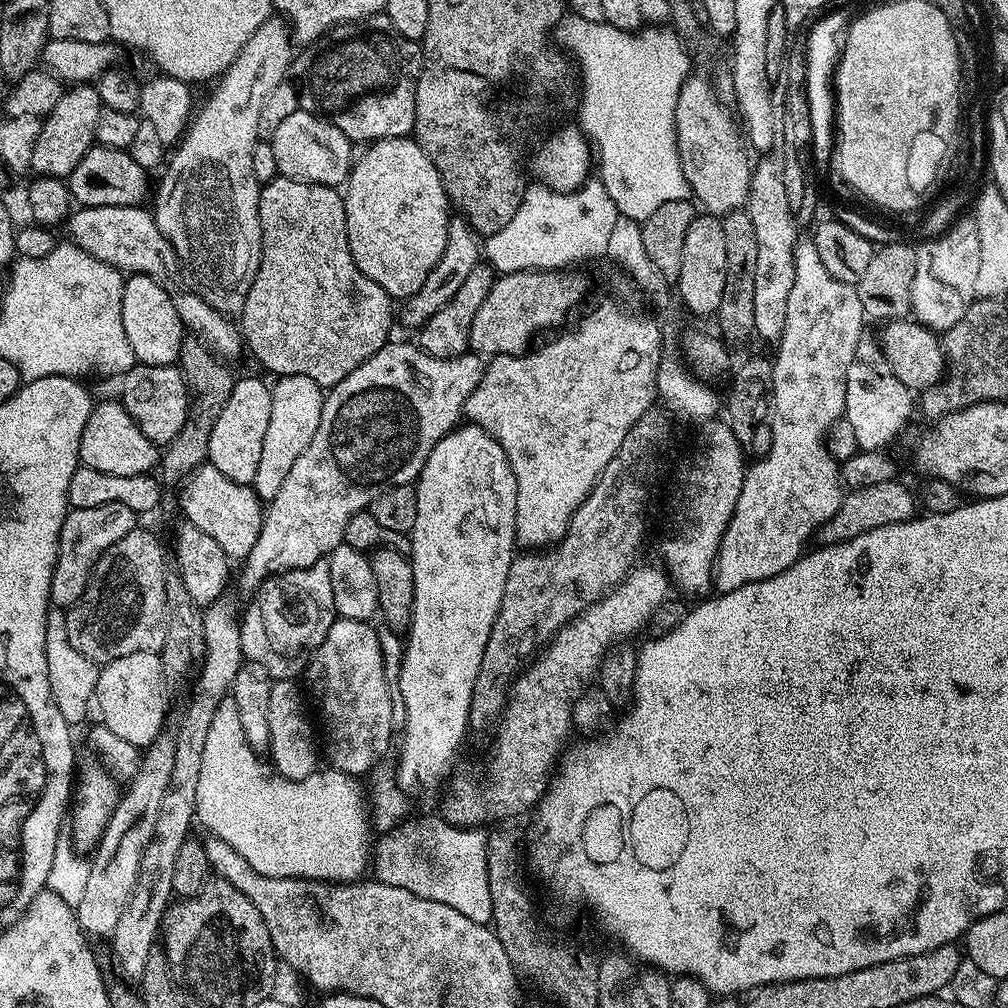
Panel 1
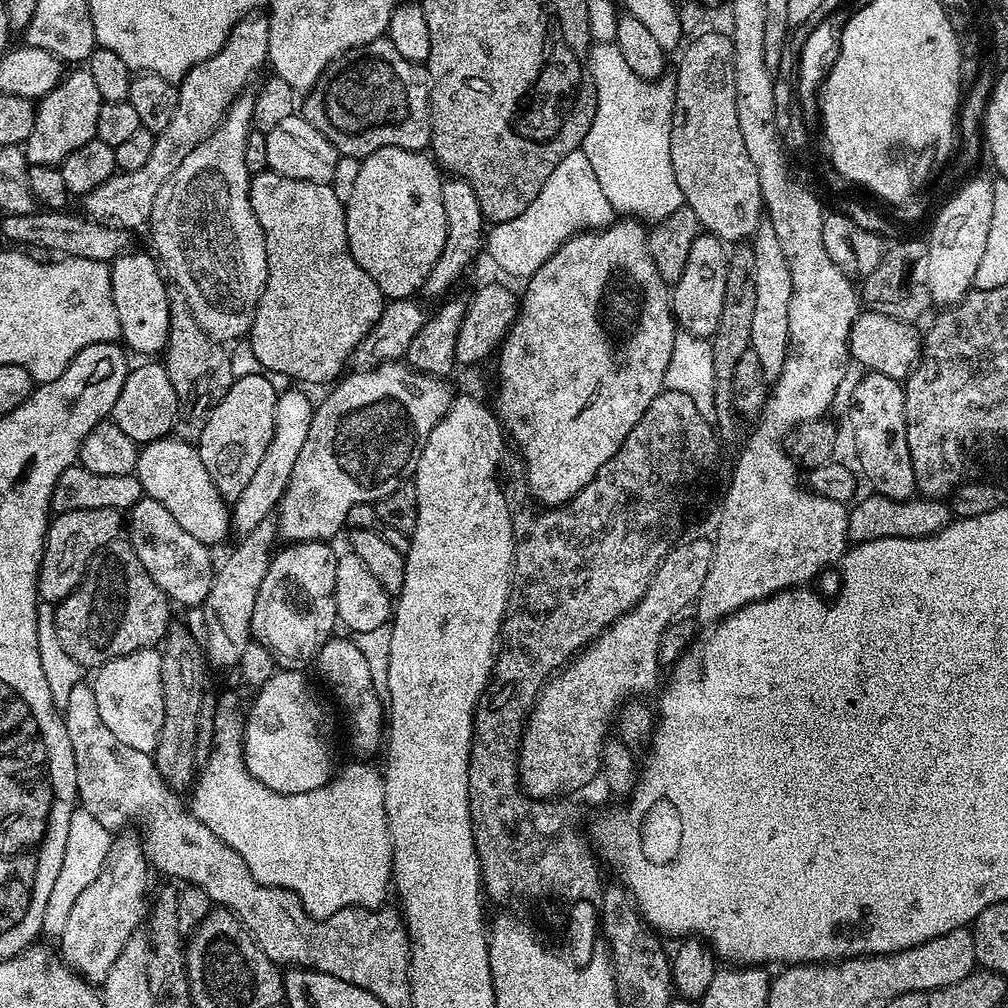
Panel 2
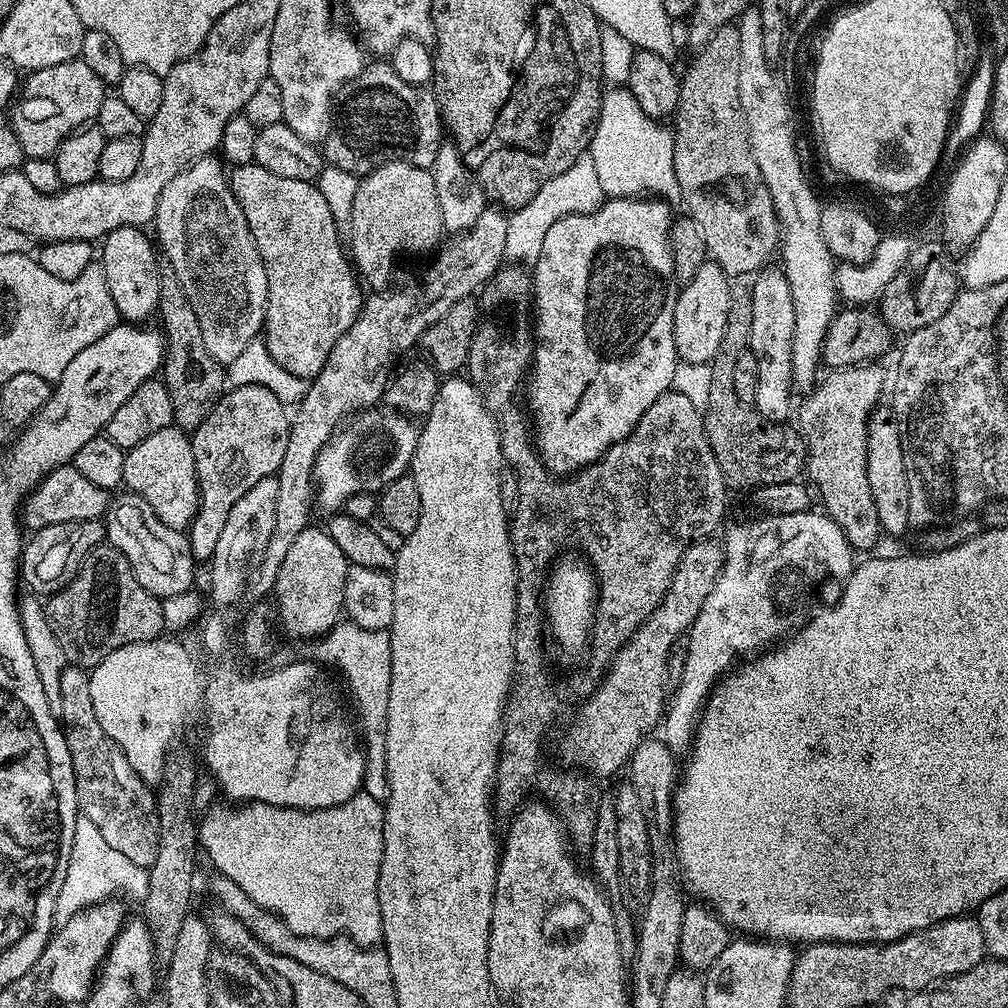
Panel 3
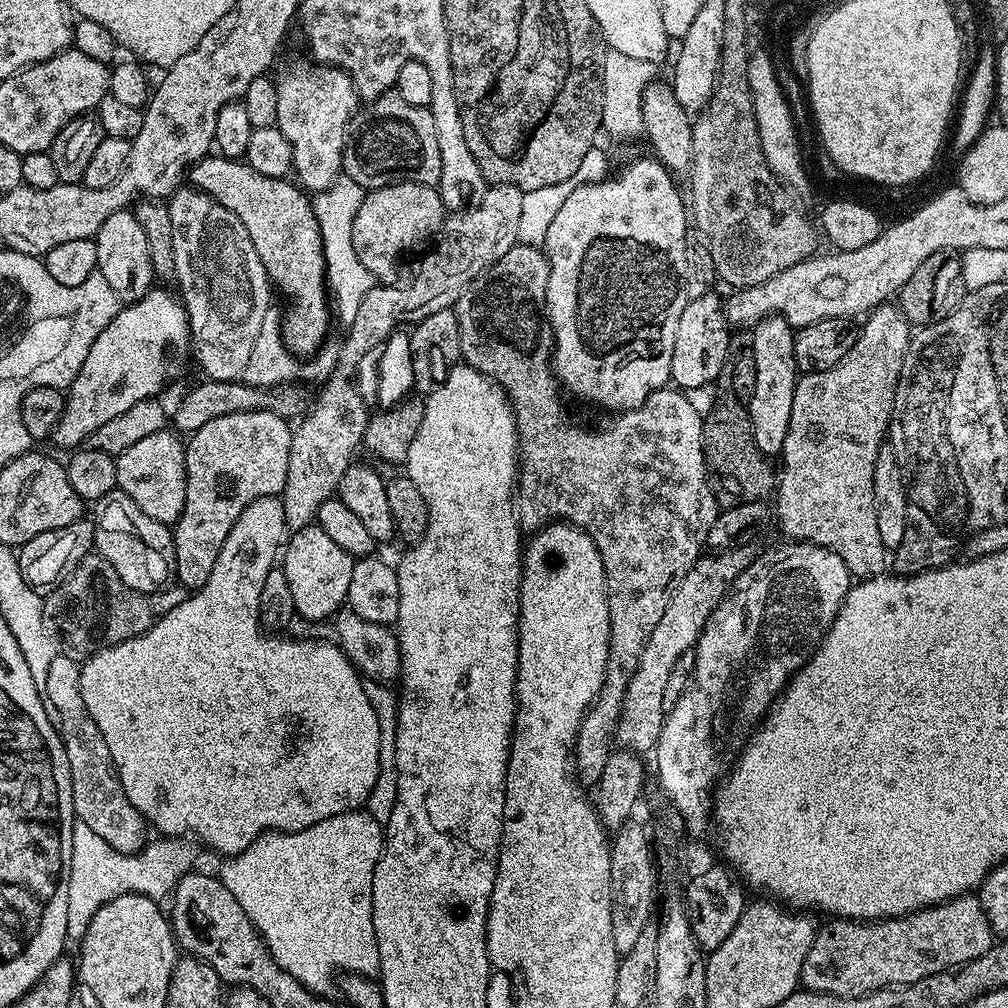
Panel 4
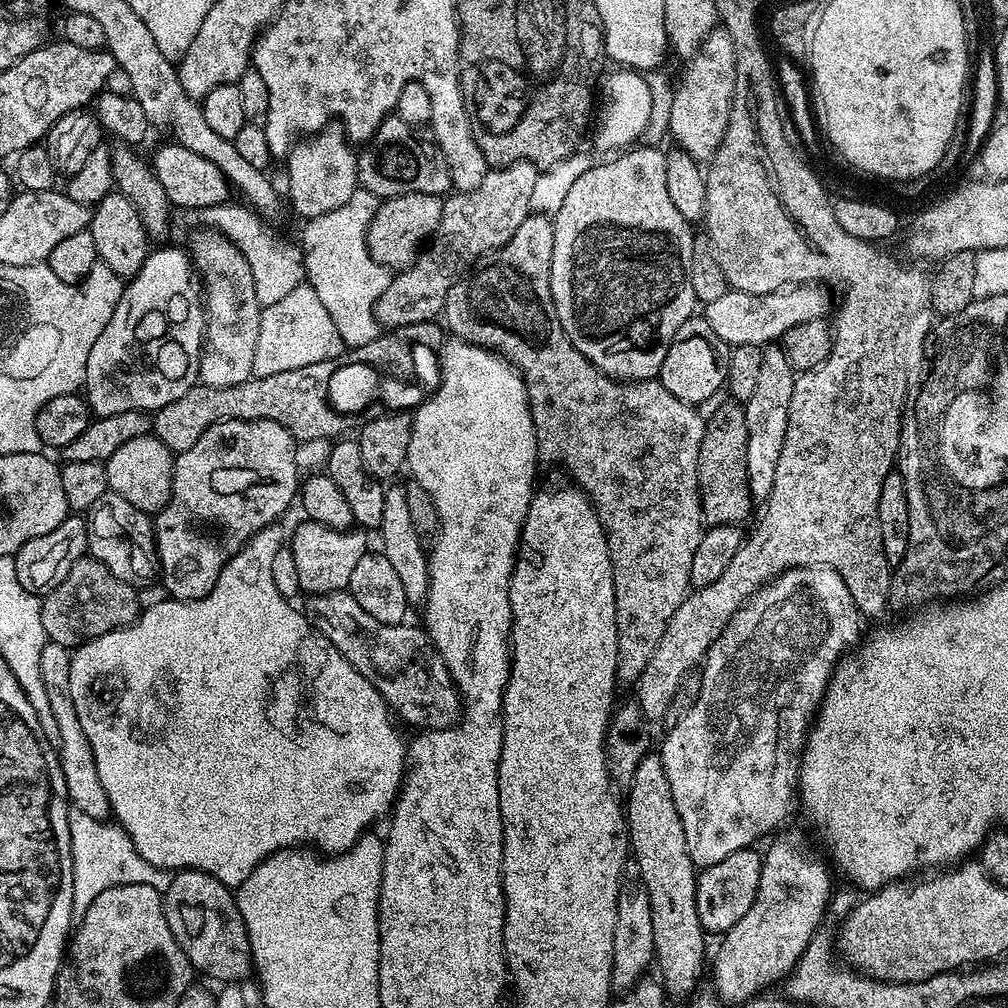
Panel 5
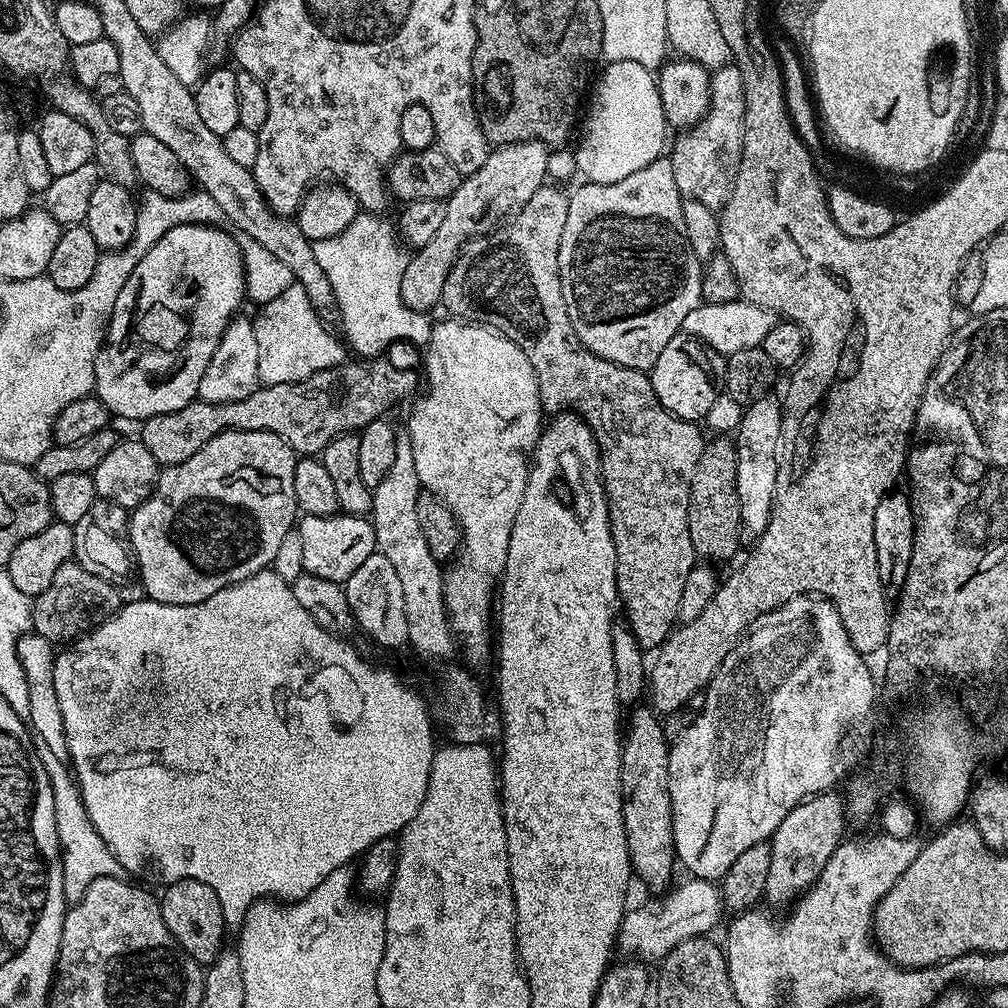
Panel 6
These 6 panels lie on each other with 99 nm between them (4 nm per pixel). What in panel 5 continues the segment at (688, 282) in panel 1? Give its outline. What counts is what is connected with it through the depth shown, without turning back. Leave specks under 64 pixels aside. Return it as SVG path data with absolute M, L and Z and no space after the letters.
M693 314L686 322L682 322L682 326L678 326L678 334L674 334L670 350L666 350L666 358L662 358L659 382L662 386L666 386L666 390L670 390L670 394L674 394L674 398L693 406L701 406L700 404L706 403L719 388L723 389L727 385L729 351L730 346L722 342L718 334L714 334L710 322L706 322L703 315Z

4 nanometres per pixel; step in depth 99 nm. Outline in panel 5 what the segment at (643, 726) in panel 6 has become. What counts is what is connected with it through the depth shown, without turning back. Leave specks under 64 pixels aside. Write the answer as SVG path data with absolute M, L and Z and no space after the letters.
M649 754L641 758L638 762L638 768L634 770L634 778L626 785L626 792L628 792L628 804L626 800L626 823L628 826L628 838L630 841L630 852L634 857L634 864L636 860L635 871L638 873L640 880L646 886L646 894L650 898L650 910L652 911L652 917L654 918L654 946L656 947L656 955L654 957L655 963L660 963L660 973L658 973L659 979L662 981L662 987L669 997L680 996L679 998L687 998L697 991L698 985L696 984L700 980L700 971L705 971L706 968L706 956L704 960L704 939L706 939L706 933L704 927L700 925L700 919L698 918L698 910L696 909L696 878L698 875L698 869L695 864L692 863L690 854L686 850L686 830L682 830L682 818L678 814L678 810L674 806L674 798L670 794L670 782L666 778L666 770L662 766L659 755Z

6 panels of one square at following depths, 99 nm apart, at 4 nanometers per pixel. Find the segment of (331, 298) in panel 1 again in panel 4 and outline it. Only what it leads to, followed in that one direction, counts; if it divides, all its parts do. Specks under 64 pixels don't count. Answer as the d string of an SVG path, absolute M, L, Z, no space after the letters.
M219 154L204 156L192 165L190 184L226 206L246 226L271 285L288 299L281 326L285 346L296 358L317 353L330 334L330 293L325 280L322 234L309 193L291 179L266 178L243 159Z

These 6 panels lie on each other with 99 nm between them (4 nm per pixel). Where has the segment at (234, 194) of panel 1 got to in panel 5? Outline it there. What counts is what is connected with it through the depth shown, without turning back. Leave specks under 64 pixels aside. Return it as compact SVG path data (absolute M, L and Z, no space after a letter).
M207 226L186 243L192 266L198 273L204 297L204 344L200 347L199 383L206 386L238 386L252 374L258 343L262 305L254 290L250 265L230 238Z

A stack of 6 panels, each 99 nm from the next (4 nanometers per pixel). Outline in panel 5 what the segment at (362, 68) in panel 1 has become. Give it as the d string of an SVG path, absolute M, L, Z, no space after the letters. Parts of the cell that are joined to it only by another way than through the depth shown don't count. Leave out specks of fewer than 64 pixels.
M398 115L385 117L373 134L359 149L356 157L356 179L359 187L379 198L417 192L443 197L453 191L452 168L446 162L435 139L419 136L413 125L402 122Z

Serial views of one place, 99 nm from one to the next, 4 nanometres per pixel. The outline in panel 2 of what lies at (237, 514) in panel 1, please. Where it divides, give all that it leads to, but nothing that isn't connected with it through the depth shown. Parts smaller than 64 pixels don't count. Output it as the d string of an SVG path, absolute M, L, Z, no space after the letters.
M165 438L143 445L136 454L134 475L147 499L162 502L186 534L209 546L220 544L227 538L232 528L229 501L218 494L206 466L202 466L200 450L195 443Z

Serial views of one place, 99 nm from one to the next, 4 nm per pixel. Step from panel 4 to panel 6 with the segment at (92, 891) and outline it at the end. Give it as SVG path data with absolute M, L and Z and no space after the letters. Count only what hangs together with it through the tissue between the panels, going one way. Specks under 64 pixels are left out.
M75 779L68 780L62 786L54 787L54 822L58 830L62 858L62 894L65 905L71 906L78 903L82 894L86 894L86 886L90 886L90 882L115 876L121 871L121 867L106 842L102 842L98 830L94 830L86 814L86 806L82 802L79 784Z

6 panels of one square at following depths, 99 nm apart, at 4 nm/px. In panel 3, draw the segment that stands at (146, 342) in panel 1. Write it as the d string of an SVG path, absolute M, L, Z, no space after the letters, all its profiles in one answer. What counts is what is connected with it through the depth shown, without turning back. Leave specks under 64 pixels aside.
M122 226L103 237L104 249L99 249L98 262L104 267L106 286L110 286L110 298L118 310L120 320L137 326L157 315L160 306L159 259L154 240L143 227Z

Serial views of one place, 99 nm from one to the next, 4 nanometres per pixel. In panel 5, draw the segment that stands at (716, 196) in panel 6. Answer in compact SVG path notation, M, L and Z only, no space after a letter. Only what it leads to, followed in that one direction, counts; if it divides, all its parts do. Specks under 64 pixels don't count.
M723 26L712 28L701 42L700 49L687 57L685 64L688 65L676 84L672 105L668 108L668 128L679 151L690 154L697 162L708 162L726 134L736 81L734 42L728 31Z

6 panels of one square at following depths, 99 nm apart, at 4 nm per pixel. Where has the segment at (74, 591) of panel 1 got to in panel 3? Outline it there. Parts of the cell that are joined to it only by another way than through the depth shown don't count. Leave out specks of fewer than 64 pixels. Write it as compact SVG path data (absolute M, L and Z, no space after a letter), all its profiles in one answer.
M103 519L87 520L86 522L58 522L58 526L37 528L29 536L32 537L29 540L27 537L20 554L19 575L22 577L23 583L25 580L33 588L29 588L33 593L47 598L54 592L61 592L76 577L82 562L90 554L90 550L94 550L99 544L105 543L106 524Z

